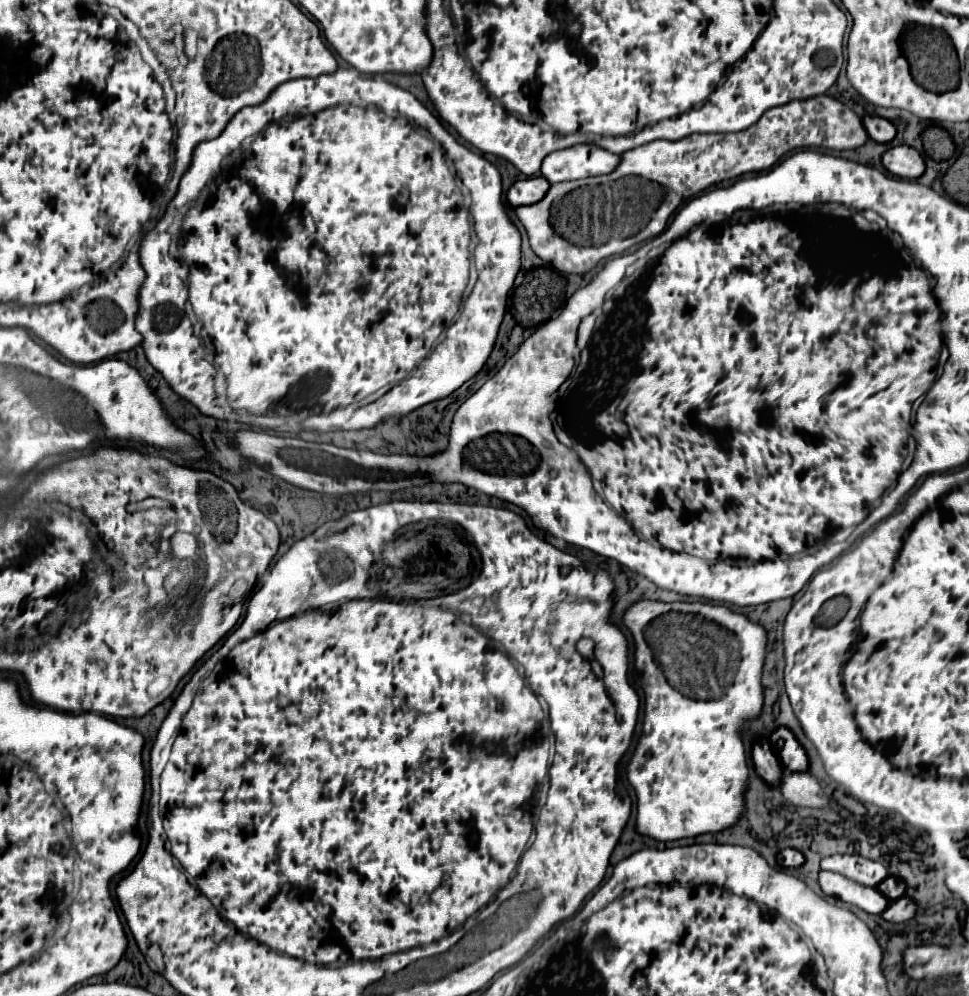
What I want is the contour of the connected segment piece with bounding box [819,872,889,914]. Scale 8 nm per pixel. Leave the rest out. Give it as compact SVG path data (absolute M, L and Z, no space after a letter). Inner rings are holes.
M819 872L819 884L823 894L837 896L839 900L853 904L869 914L881 914L889 904L889 900L877 888L867 888L835 872Z

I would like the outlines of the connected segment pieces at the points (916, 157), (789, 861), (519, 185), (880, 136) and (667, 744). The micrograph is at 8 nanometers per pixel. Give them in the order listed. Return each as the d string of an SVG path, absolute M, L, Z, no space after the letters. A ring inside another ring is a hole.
M895 146L895 148L889 148L885 154L883 154L883 166L893 174L893 176L899 176L899 178L909 178L909 180L915 180L919 178L923 172L925 172L925 162L921 158L921 154L911 148L911 146Z
M785 848L785 850L779 854L779 864L781 864L783 868L797 868L797 866L801 866L803 862L805 862L803 854L801 854L799 850L795 850L795 848Z
M543 176L537 178L527 178L527 180L519 180L515 182L509 192L507 192L507 202L511 206L525 206L525 204L533 204L539 202L547 190L549 190L549 182L543 180Z
M863 116L863 126L875 142L889 142L895 136L895 126L881 116Z
M643 600L625 612L623 622L635 640L635 668L641 670L645 692L643 736L627 766L627 778L639 798L637 830L667 842L729 828L743 814L743 792L747 788L747 762L739 728L747 718L759 714L763 706L761 668L765 658L765 630L745 616L733 614L727 606L697 602L665 604ZM667 612L695 614L735 634L741 650L741 670L735 672L735 684L725 690L725 696L709 702L687 700L669 686L643 638L643 628Z

